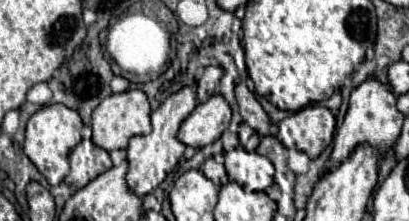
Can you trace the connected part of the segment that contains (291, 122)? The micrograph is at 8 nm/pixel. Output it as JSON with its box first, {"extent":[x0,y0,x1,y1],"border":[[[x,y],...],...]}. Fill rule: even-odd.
{"extent":[276,106,336,158],"border":[[[308,106],[308,108],[302,108],[300,112],[284,118],[280,124],[278,124],[278,134],[276,138],[286,146],[286,148],[292,148],[296,146],[296,150],[308,154],[310,158],[318,158],[322,154],[322,150],[326,146],[330,146],[332,138],[334,138],[334,126],[336,126],[336,120],[332,116],[332,112],[324,106]]]}

